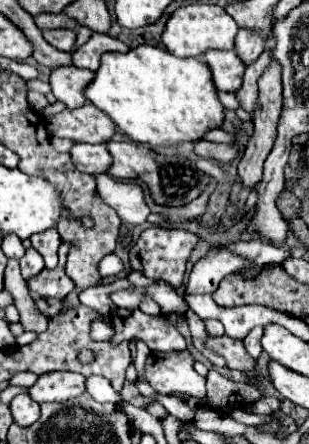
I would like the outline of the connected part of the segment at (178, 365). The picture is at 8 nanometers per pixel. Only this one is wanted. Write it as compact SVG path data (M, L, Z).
M190 351L150 353L144 365L144 381L160 395L188 393L192 397L206 397L206 379L194 371L194 357Z

